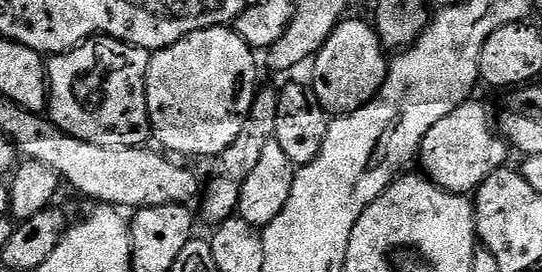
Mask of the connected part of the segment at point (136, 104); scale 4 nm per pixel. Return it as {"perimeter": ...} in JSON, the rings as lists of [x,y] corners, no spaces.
{"perimeter":[[[93,37],[67,53],[57,53],[47,62],[50,119],[74,139],[102,147],[135,149],[149,140],[148,74],[149,50],[138,49],[112,37]]]}

